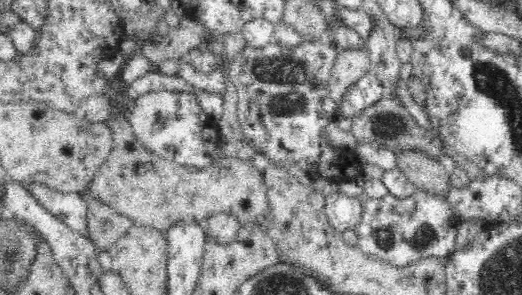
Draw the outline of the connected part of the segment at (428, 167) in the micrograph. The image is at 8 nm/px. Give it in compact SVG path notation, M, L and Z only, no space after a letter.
M400 149L396 153L396 163L418 189L432 194L446 195L448 175L438 157Z

